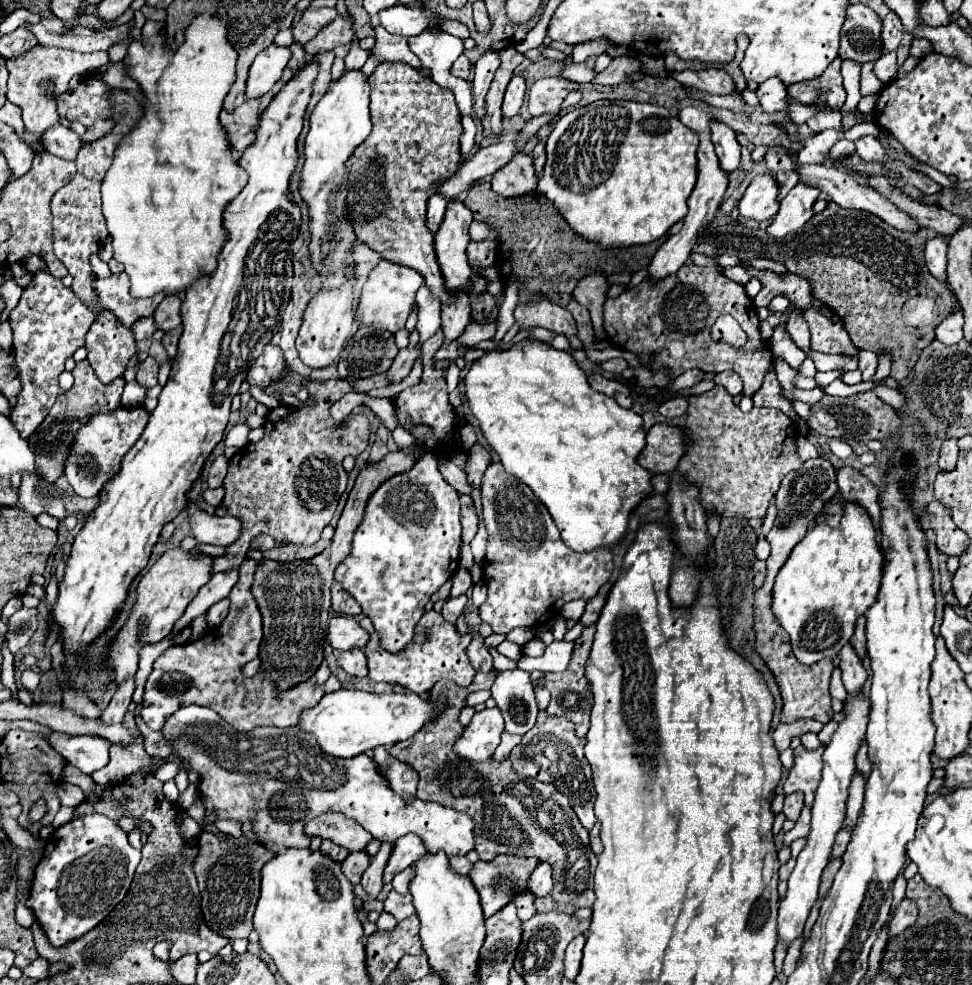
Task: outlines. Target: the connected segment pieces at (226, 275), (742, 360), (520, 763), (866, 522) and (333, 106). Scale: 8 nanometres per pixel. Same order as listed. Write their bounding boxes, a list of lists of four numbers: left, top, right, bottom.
[[52,61,316,651],[604,265,770,397],[510,711,596,829],[772,503,882,665],[300,71,372,287]]

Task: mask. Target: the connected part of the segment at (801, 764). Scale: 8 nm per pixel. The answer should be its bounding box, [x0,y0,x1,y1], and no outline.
[783,745,824,807]

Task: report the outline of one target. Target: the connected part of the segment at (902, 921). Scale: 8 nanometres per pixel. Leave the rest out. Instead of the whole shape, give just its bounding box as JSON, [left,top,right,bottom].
[888,897,918,939]

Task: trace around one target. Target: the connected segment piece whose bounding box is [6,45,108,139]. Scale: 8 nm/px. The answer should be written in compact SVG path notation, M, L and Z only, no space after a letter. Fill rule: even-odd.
M36 45L28 53L8 59L8 91L6 97L16 103L22 109L22 119L24 119L24 129L36 137L44 137L44 129L50 129L52 125L60 123L60 115L56 113L54 99L68 89L68 81L74 75L84 75L88 71L96 71L108 63L108 53L106 51L94 51L94 53L78 53L78 51L68 51L68 49L54 49L54 47L40 47ZM42 79L52 79L56 83L56 89L52 93L42 93L38 83Z

